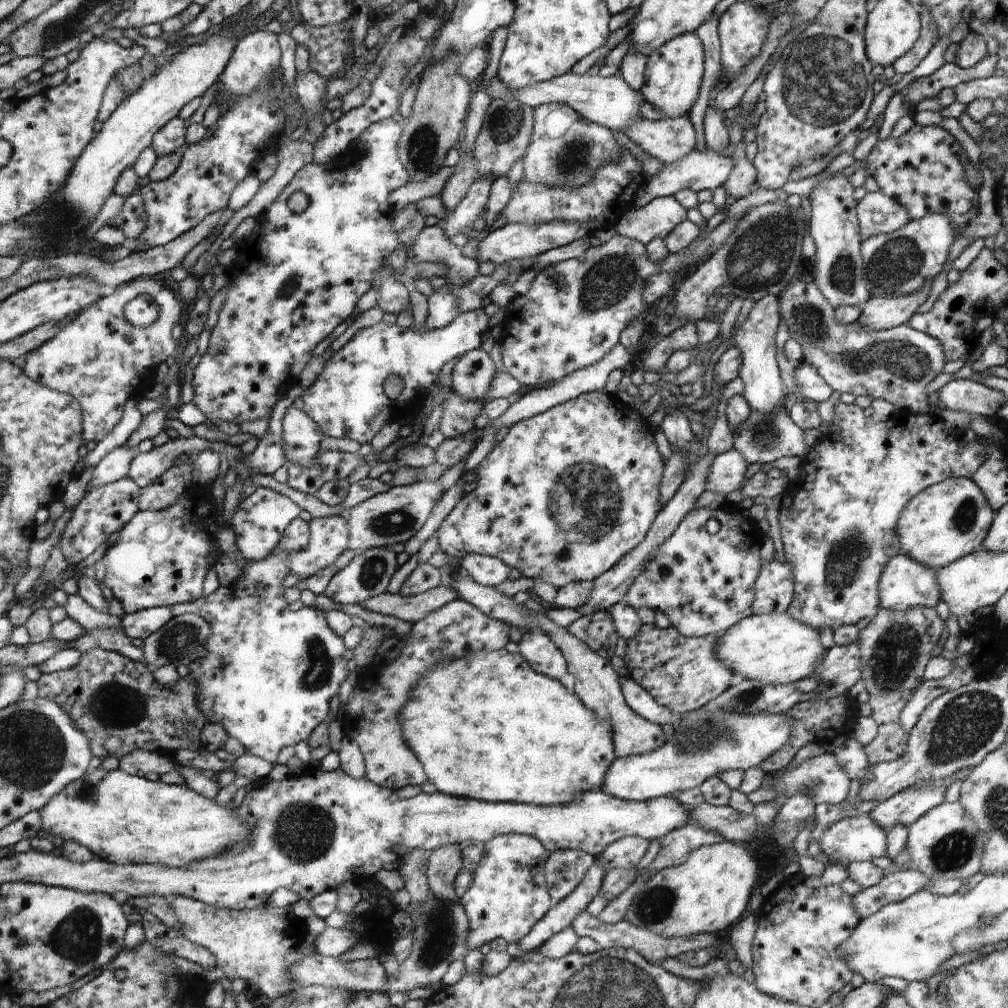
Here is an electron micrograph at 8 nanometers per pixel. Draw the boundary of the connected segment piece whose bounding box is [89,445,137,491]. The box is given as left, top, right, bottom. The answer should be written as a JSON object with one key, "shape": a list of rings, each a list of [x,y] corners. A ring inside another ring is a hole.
{"shape":[[[122,446],[108,454],[95,468],[89,482],[89,490],[96,490],[105,484],[112,484],[126,478],[131,473],[131,466],[134,462],[137,450],[130,446]]]}

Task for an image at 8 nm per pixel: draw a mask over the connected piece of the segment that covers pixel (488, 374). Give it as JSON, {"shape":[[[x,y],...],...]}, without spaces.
{"shape":[[[478,347],[460,356],[452,372],[452,388],[464,400],[482,400],[491,390],[495,378],[494,362]]]}

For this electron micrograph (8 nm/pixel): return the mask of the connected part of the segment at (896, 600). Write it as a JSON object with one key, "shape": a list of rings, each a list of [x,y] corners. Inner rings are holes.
{"shape":[[[899,552],[891,558],[890,564],[883,570],[882,580],[879,582],[880,602],[882,608],[895,611],[916,609],[919,606],[933,608],[940,602],[940,585],[938,570],[924,566],[916,559]]]}

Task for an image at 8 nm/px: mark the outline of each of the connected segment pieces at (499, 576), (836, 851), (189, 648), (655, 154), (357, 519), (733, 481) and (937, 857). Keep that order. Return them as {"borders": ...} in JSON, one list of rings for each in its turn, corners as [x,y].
{"borders":[[[[466,554],[458,568],[470,575],[480,586],[495,587],[510,578],[510,569],[499,558],[484,554]]],[[[862,813],[857,817],[846,817],[833,823],[820,840],[822,856],[829,863],[840,863],[847,867],[852,862],[872,861],[887,854],[887,831],[871,817]]],[[[186,613],[185,615],[174,617],[161,629],[158,629],[144,640],[143,649],[144,654],[146,654],[147,665],[151,667],[152,672],[156,672],[164,665],[171,664],[190,667],[190,664],[209,654],[208,642],[210,642],[212,634],[214,634],[212,625],[203,616],[195,613]]],[[[688,114],[680,118],[667,118],[656,121],[641,117],[636,122],[632,122],[630,128],[624,130],[624,134],[632,142],[636,142],[640,148],[643,148],[644,152],[651,154],[652,158],[656,158],[662,164],[678,162],[686,154],[690,154],[692,150],[695,150],[695,131]]],[[[419,482],[411,485],[393,485],[388,491],[377,494],[352,508],[342,511],[341,517],[347,519],[350,541],[347,549],[362,552],[372,547],[394,546],[410,541],[430,519],[434,508],[442,500],[446,491],[436,482]]],[[[734,448],[716,455],[706,476],[705,490],[725,495],[736,492],[746,480],[748,466],[744,456]]],[[[944,801],[908,827],[905,850],[910,854],[909,868],[932,880],[969,879],[983,868],[984,840],[986,834],[982,834],[975,818],[964,810],[960,801]]]]}

